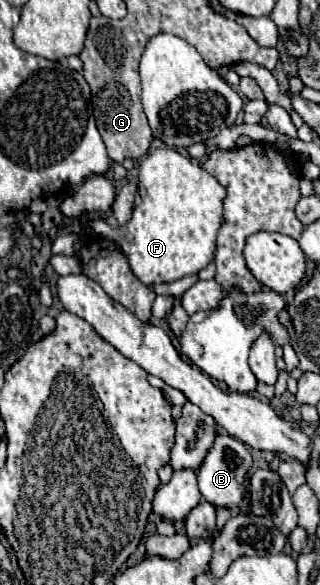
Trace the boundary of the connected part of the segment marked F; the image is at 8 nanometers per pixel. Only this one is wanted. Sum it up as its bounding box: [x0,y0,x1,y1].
[117,149,227,285]

